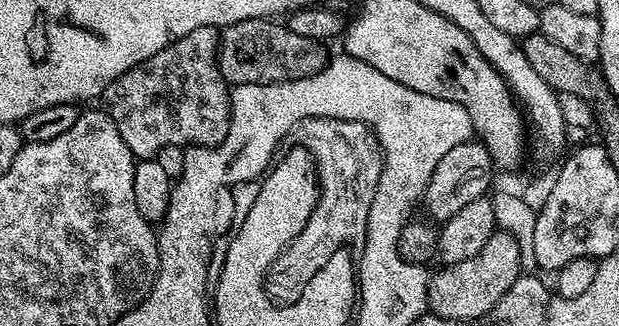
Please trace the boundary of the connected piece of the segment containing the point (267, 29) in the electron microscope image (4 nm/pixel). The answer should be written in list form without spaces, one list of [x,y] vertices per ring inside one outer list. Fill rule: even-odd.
[[[251,18],[223,27],[220,35],[218,65],[225,82],[233,87],[246,84],[269,86],[272,82],[293,82],[295,78],[306,78],[324,69],[330,61],[330,54],[323,50],[315,38],[298,36],[290,32],[286,24],[280,26],[276,20]]]

